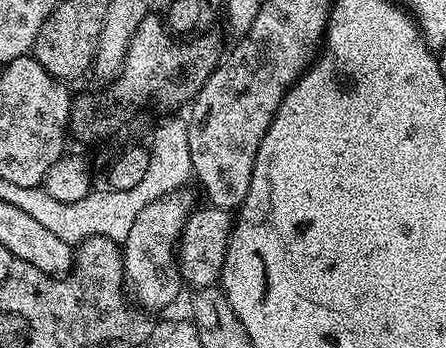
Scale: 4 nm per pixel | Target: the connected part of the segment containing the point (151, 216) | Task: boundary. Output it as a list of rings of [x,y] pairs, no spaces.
[[[180,189],[145,205],[145,209],[137,213],[137,221],[133,221],[129,229],[129,237],[121,244],[126,290],[144,312],[165,310],[178,297],[179,290],[184,290],[177,262],[177,244],[196,206],[194,203],[195,195],[191,189]]]

